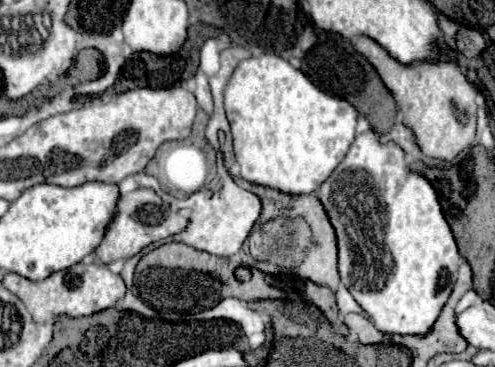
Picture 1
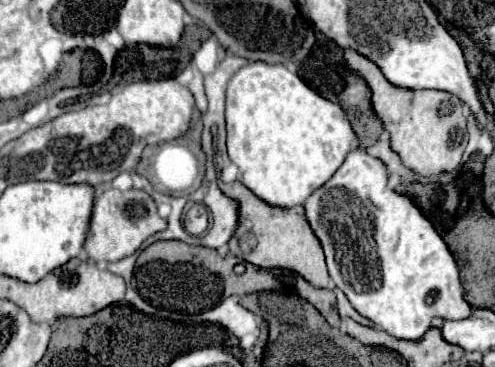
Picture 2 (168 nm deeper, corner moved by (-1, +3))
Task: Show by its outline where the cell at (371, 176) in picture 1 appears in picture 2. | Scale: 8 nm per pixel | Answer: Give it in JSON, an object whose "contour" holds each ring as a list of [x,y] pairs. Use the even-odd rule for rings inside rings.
{"contour":[[[354,149],[332,179],[304,201],[304,213],[324,249],[330,279],[344,291],[350,305],[362,317],[382,327],[388,335],[418,341],[430,329],[430,321],[434,317],[450,321],[468,319],[472,315],[472,307],[464,301],[460,269],[442,237],[412,203],[412,199],[390,191],[386,183],[386,167],[366,151]]]}

